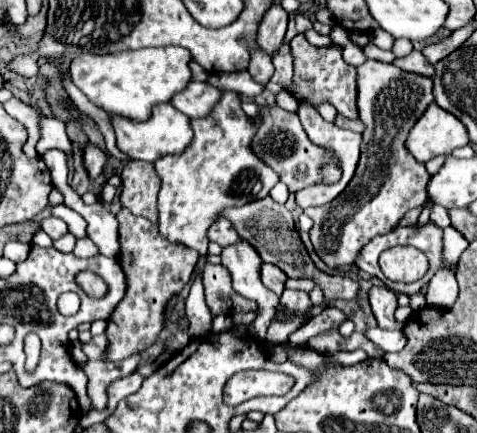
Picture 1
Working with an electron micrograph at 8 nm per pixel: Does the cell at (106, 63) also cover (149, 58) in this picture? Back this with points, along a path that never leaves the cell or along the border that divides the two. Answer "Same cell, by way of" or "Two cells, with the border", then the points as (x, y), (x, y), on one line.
Same cell, by way of (127, 66)

